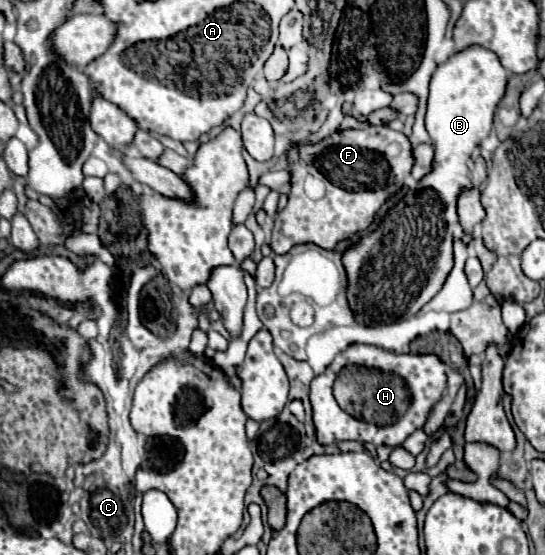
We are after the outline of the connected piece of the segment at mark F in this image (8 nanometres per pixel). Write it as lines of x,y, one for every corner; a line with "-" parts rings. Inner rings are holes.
387,125
339,129
315,145
291,145
287,151
291,191
287,207
275,217
269,239
273,253
283,255
301,243
315,243
321,249
335,251
339,241
367,229
375,221
377,211
401,191
405,177
411,175
411,165
415,163
411,149
409,137
-
309,175
325,185
321,199
311,199
305,193

